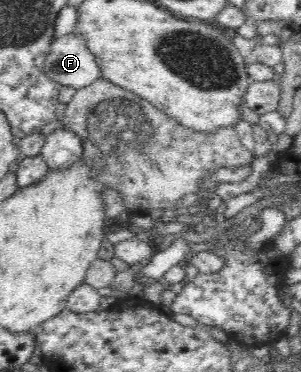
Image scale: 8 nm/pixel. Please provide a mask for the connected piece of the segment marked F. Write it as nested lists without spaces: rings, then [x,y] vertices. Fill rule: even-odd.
[[[71,33],[57,37],[43,66],[43,72],[53,83],[77,91],[102,78],[95,55],[87,49],[87,41],[81,36]]]

